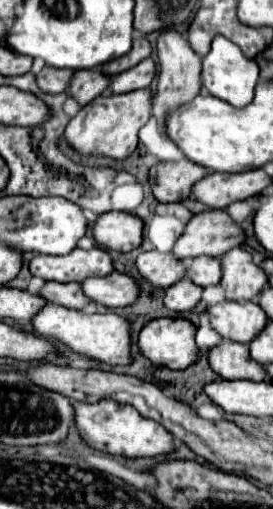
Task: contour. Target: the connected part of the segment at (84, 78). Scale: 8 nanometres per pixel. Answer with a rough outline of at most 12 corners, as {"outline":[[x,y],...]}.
{"outline":[[99,68],[77,70],[67,94],[79,106],[107,90],[109,76]]}

